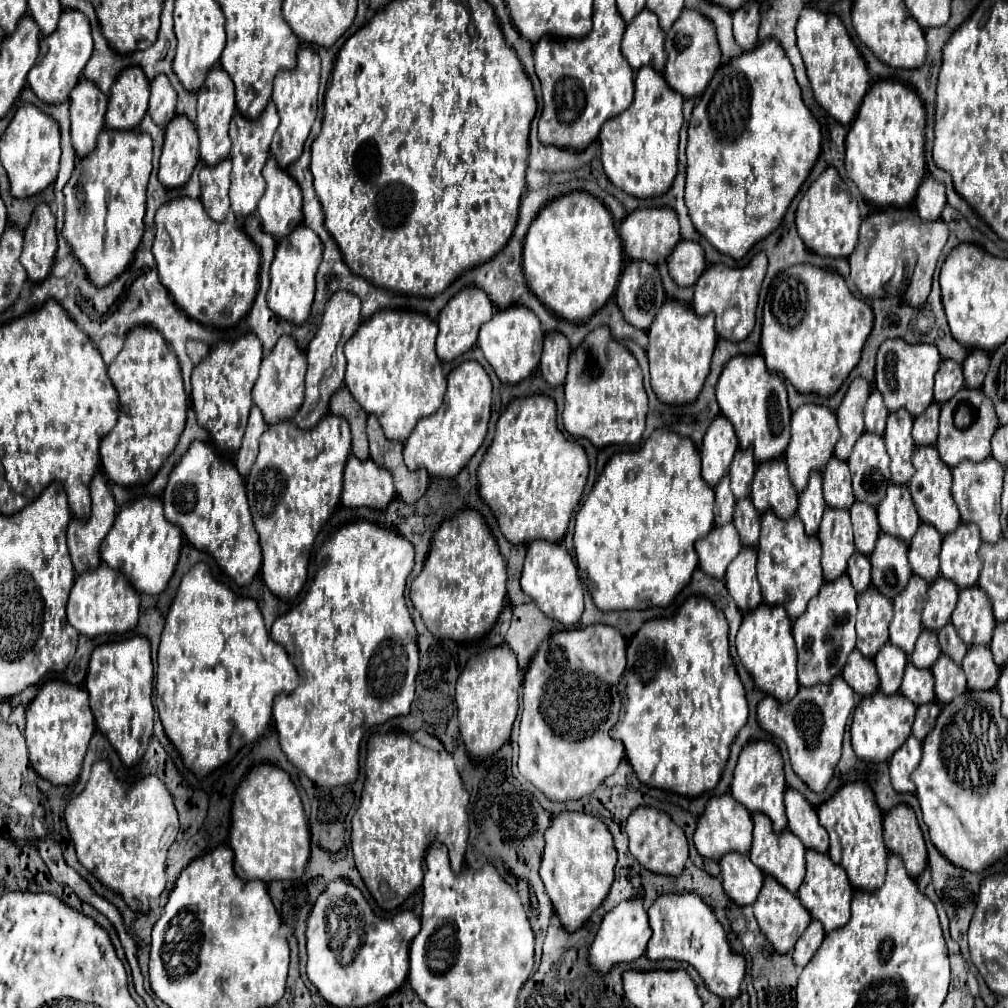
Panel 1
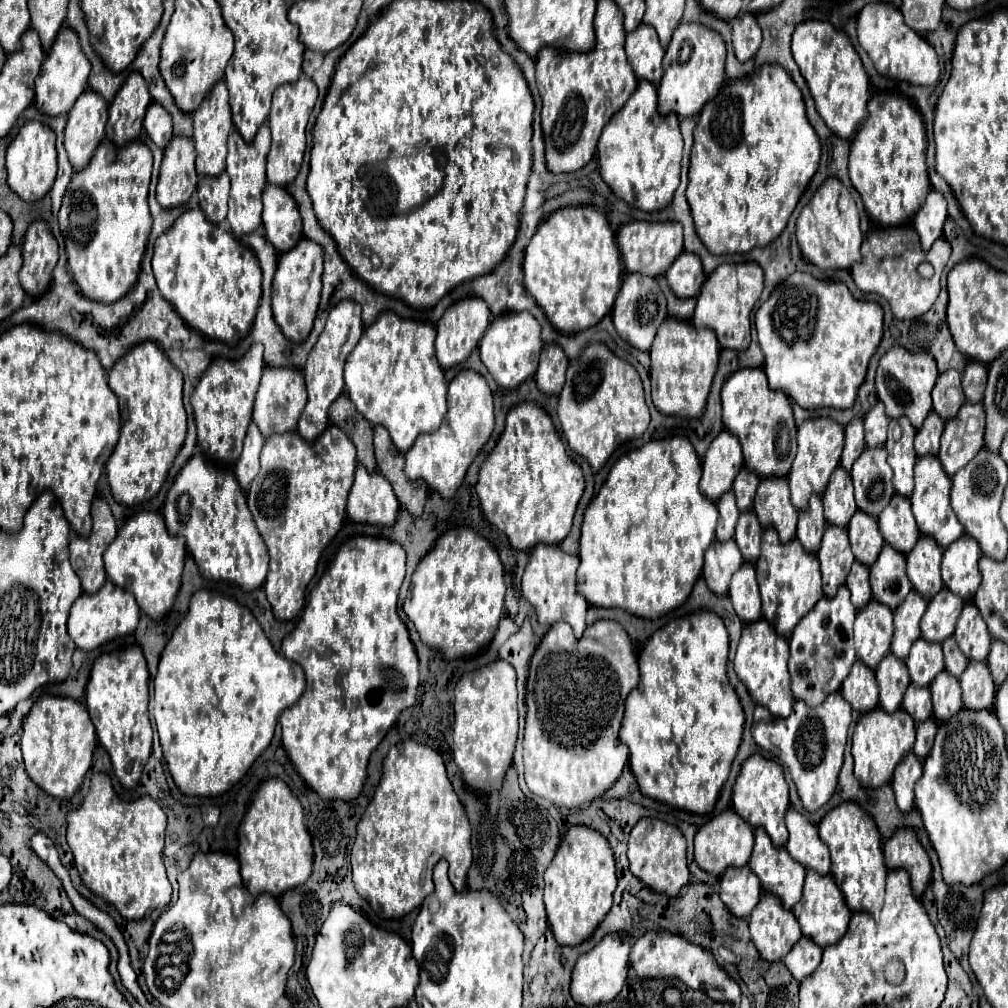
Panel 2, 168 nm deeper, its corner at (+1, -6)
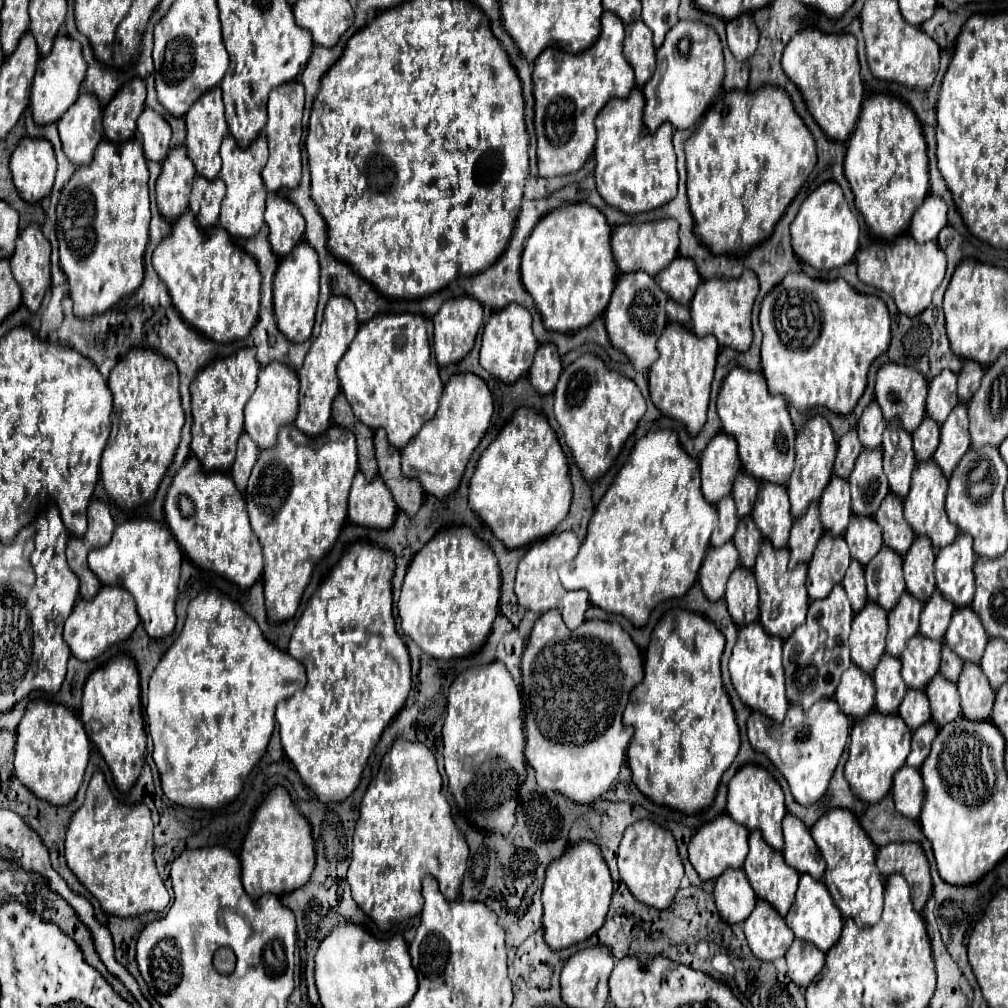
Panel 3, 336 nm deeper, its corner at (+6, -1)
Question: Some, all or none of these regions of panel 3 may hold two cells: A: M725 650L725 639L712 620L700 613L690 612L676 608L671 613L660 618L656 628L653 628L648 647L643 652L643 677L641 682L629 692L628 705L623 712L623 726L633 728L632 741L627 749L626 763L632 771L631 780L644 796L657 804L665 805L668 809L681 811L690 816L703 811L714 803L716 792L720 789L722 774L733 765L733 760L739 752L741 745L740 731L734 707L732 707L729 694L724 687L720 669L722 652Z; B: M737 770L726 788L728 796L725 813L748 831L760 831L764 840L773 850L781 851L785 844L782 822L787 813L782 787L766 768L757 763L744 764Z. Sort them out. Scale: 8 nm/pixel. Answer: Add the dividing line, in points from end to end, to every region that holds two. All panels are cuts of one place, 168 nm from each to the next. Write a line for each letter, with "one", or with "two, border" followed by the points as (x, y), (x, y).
A: one
B: one

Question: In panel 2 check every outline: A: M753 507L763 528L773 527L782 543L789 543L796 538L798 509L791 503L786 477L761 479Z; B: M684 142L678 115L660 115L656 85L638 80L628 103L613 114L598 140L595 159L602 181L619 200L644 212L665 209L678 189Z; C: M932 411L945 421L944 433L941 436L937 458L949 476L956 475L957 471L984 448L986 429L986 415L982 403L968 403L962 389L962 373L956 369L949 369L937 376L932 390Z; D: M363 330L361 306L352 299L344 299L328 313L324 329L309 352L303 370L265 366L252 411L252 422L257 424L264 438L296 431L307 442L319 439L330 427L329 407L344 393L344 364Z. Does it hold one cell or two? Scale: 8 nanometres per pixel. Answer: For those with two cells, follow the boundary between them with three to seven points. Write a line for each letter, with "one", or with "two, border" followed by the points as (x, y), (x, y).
A: one
B: one
C: two, border (966, 402), (956, 413), (946, 422)
D: two, border (302, 370), (307, 400), (298, 418), (296, 430)

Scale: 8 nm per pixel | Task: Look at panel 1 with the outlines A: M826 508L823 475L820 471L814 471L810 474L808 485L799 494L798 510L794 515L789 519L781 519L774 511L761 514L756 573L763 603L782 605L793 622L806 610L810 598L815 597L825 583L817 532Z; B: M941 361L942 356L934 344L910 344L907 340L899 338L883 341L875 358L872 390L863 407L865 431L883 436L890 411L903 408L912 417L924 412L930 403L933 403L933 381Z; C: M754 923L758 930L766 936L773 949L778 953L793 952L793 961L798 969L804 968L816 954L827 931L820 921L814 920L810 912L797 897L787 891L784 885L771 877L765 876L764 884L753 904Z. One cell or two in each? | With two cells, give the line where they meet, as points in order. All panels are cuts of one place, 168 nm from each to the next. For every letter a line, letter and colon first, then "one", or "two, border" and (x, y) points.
A: two, border (794, 514), (801, 520), (807, 532), (816, 535)
B: two, border (872, 387), (881, 394), (884, 404), (889, 411)
C: two, border (812, 918), (797, 938), (792, 950)

